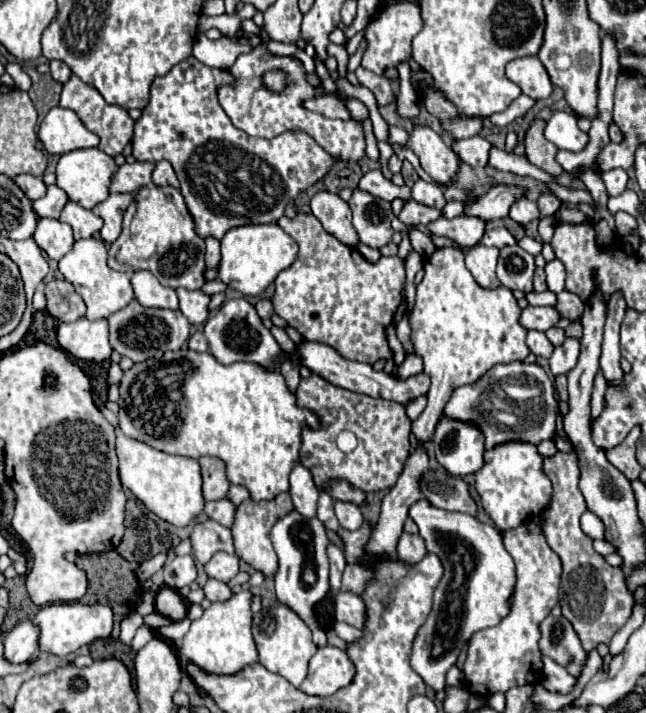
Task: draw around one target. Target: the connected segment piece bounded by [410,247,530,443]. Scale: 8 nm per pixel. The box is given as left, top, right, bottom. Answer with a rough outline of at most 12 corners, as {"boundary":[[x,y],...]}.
{"boundary":[[460,247],[424,259],[410,315],[432,381],[412,423],[432,439],[456,387],[530,353],[508,287]]}

